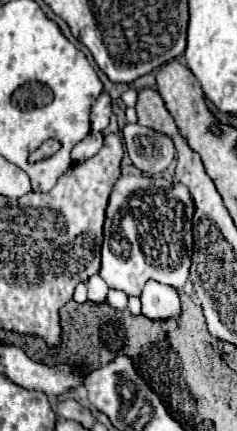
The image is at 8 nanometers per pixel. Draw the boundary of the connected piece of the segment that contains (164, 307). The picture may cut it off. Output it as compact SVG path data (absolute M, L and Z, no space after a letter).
M147 280L141 292L141 314L153 320L177 318L181 310L179 294L175 288L167 288L155 280Z

